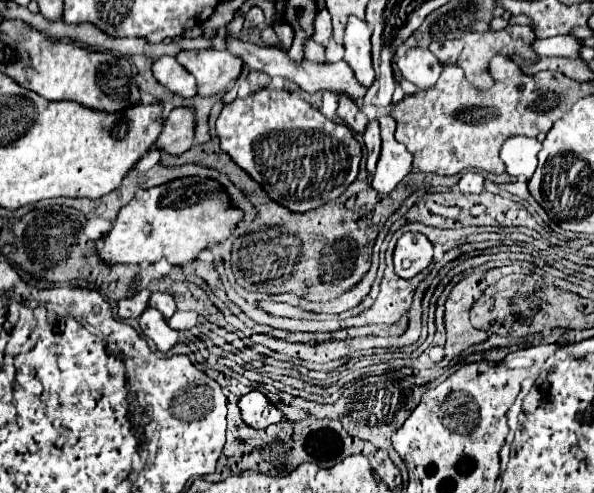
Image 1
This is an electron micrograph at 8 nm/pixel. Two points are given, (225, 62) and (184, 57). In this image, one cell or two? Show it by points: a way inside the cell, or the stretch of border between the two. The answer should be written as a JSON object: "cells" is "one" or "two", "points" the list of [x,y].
{"cells":"one","points":[[205,67]]}

